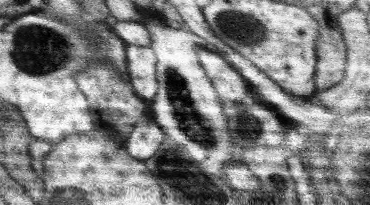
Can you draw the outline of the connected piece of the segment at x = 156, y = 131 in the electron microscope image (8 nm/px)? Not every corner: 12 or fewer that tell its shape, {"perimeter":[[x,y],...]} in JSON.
{"perimeter":[[146,118],[133,128],[126,152],[136,160],[154,156],[167,134]]}

